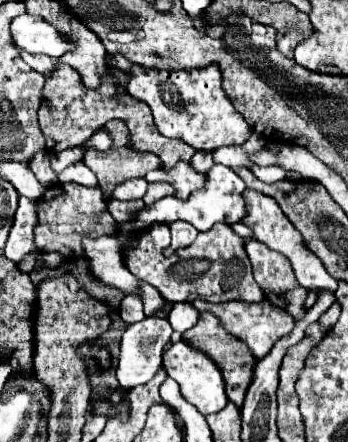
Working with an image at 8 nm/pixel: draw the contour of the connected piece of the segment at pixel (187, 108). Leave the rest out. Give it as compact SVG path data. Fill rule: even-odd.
M118 54L106 56L106 64L120 68L120 70L126 68L130 72L128 94L150 106L150 110L154 114L154 124L168 138L180 138L196 150L216 150L223 146L241 146L253 132L243 116L232 106L232 102L226 98L226 92L220 86L222 76L216 66L208 66L208 68L200 68L200 70L196 70L196 68L194 70L176 70L176 72L174 70L150 70L150 68L140 68L138 64L134 66L124 56L118 56ZM190 88L194 88L192 98L190 98L190 92L186 92Z

